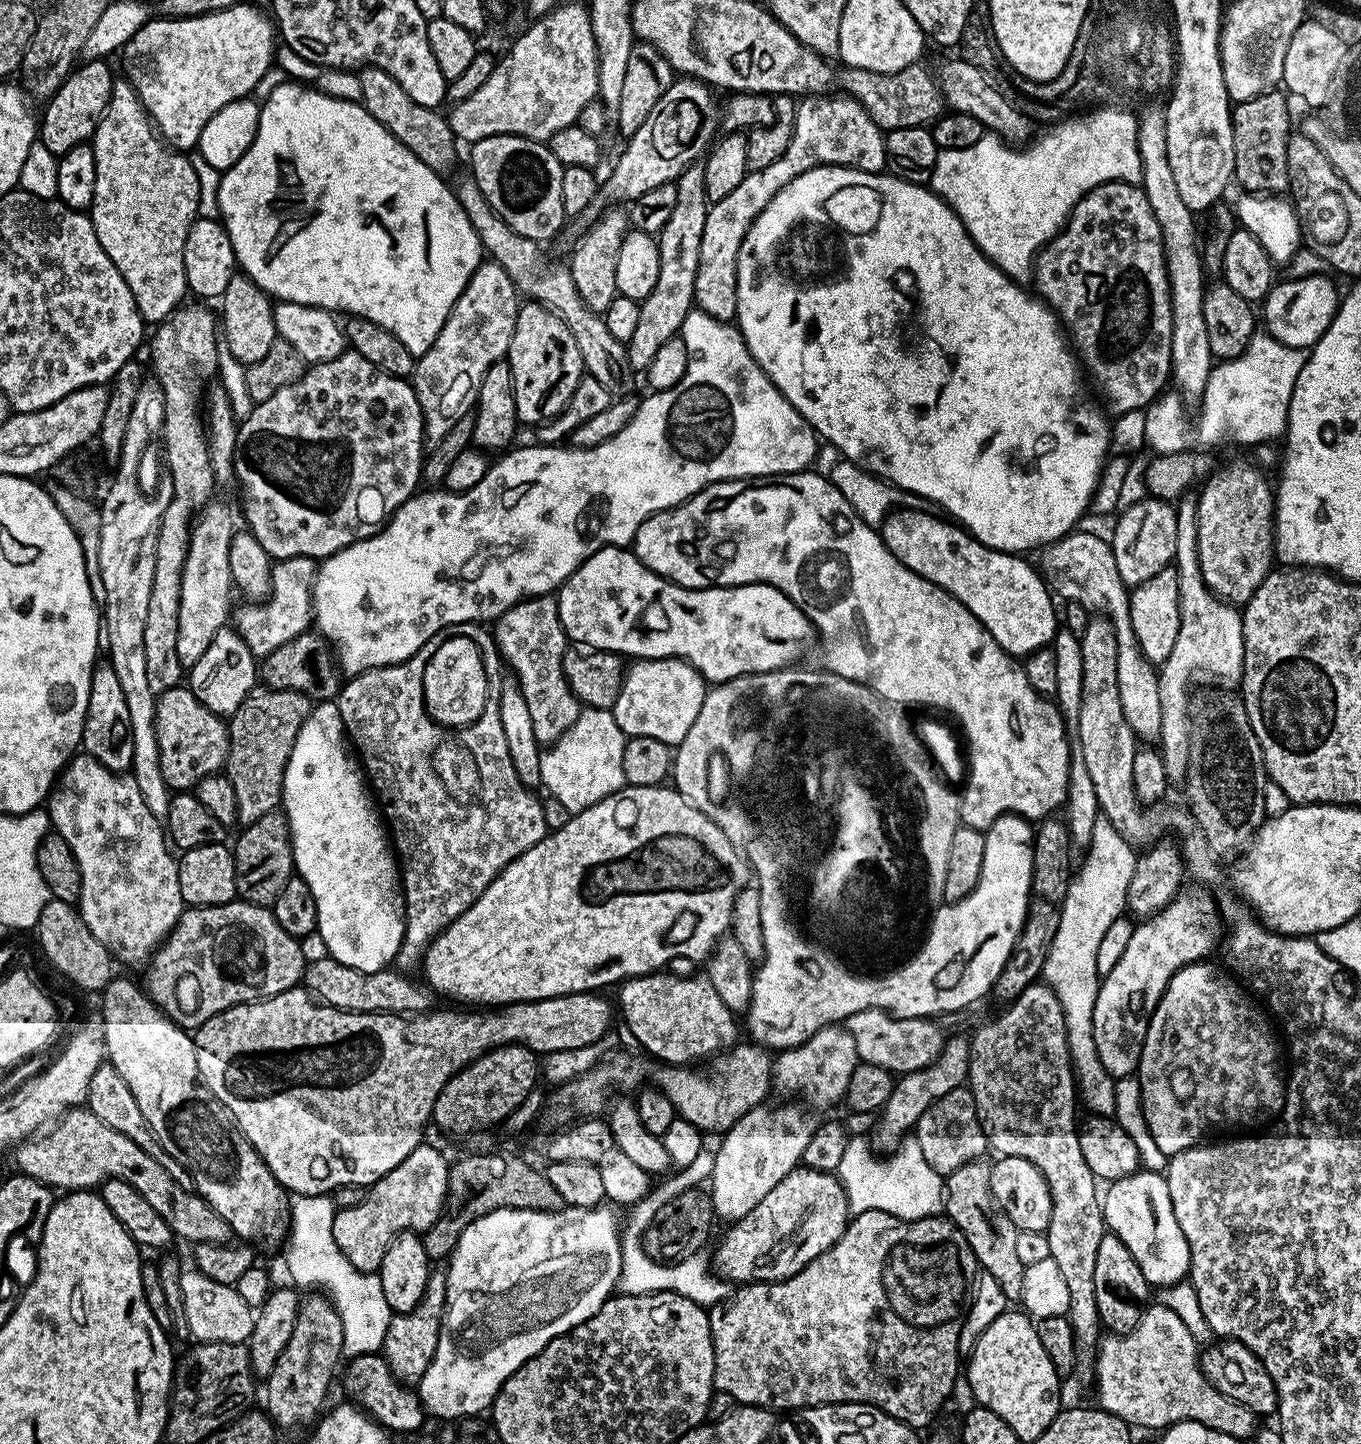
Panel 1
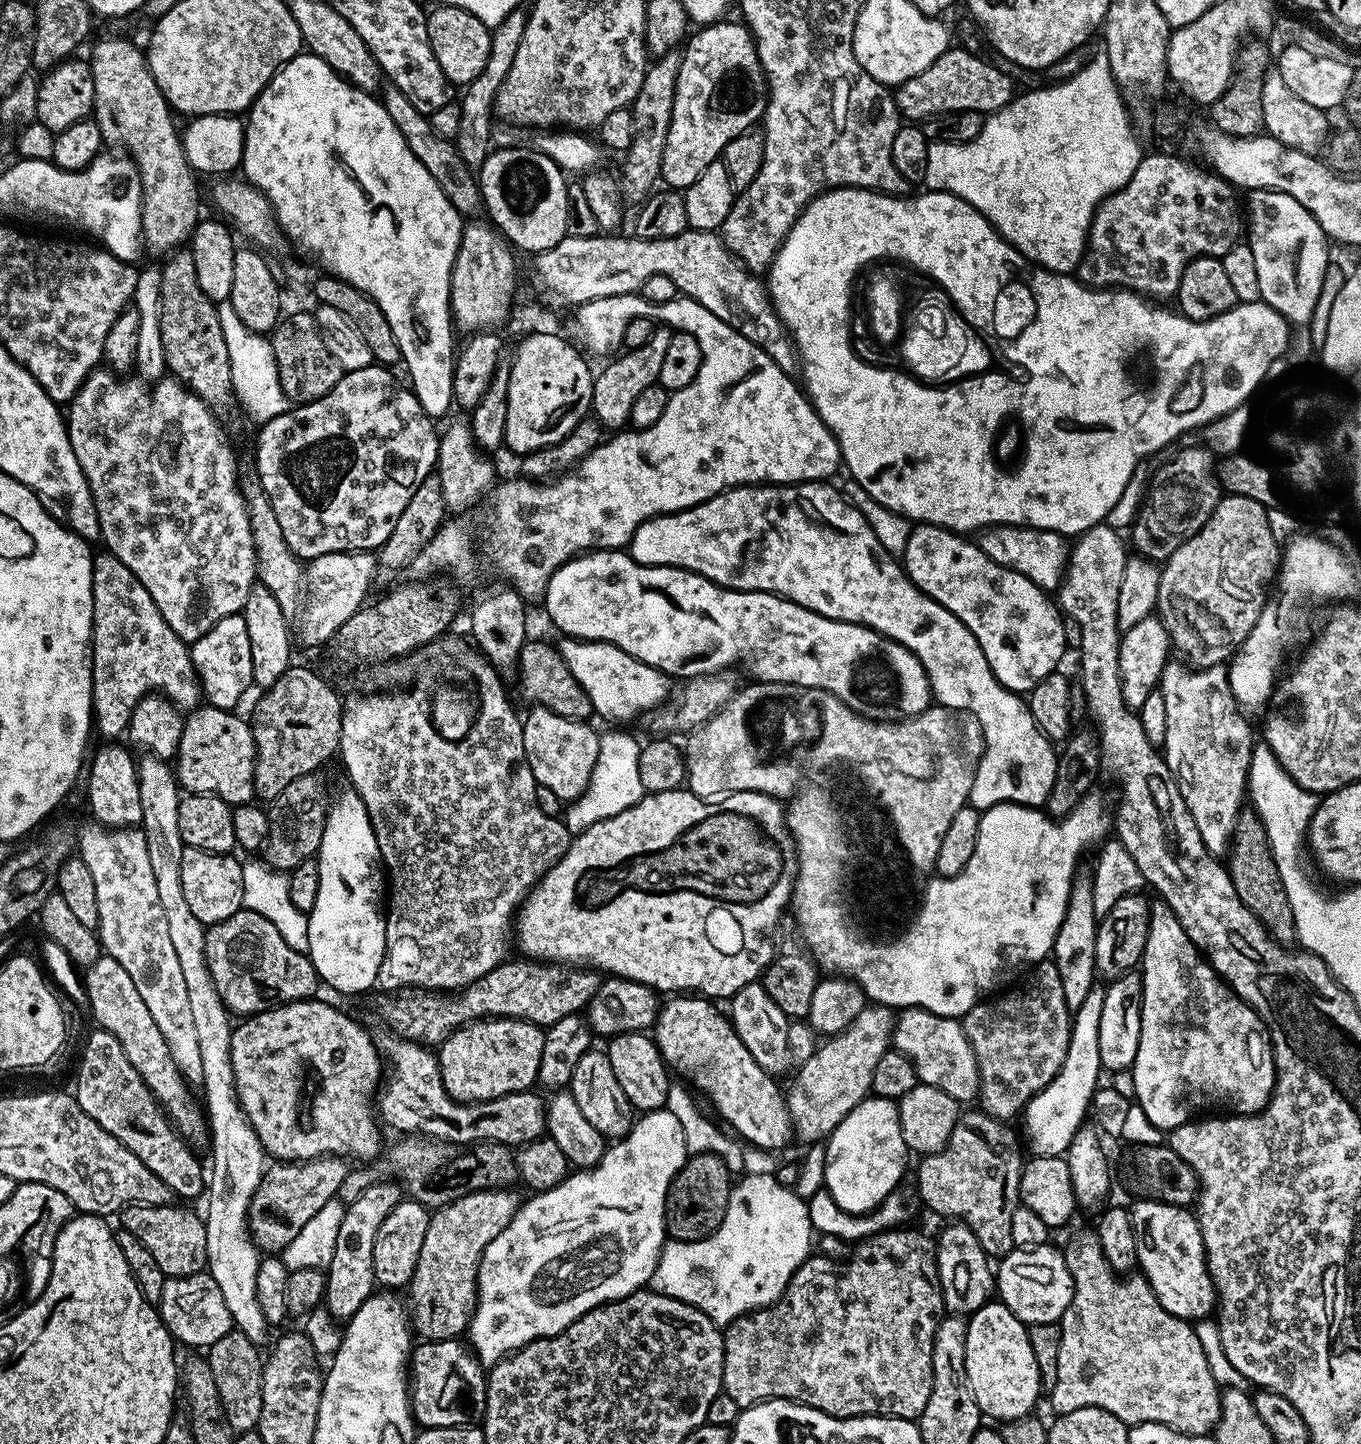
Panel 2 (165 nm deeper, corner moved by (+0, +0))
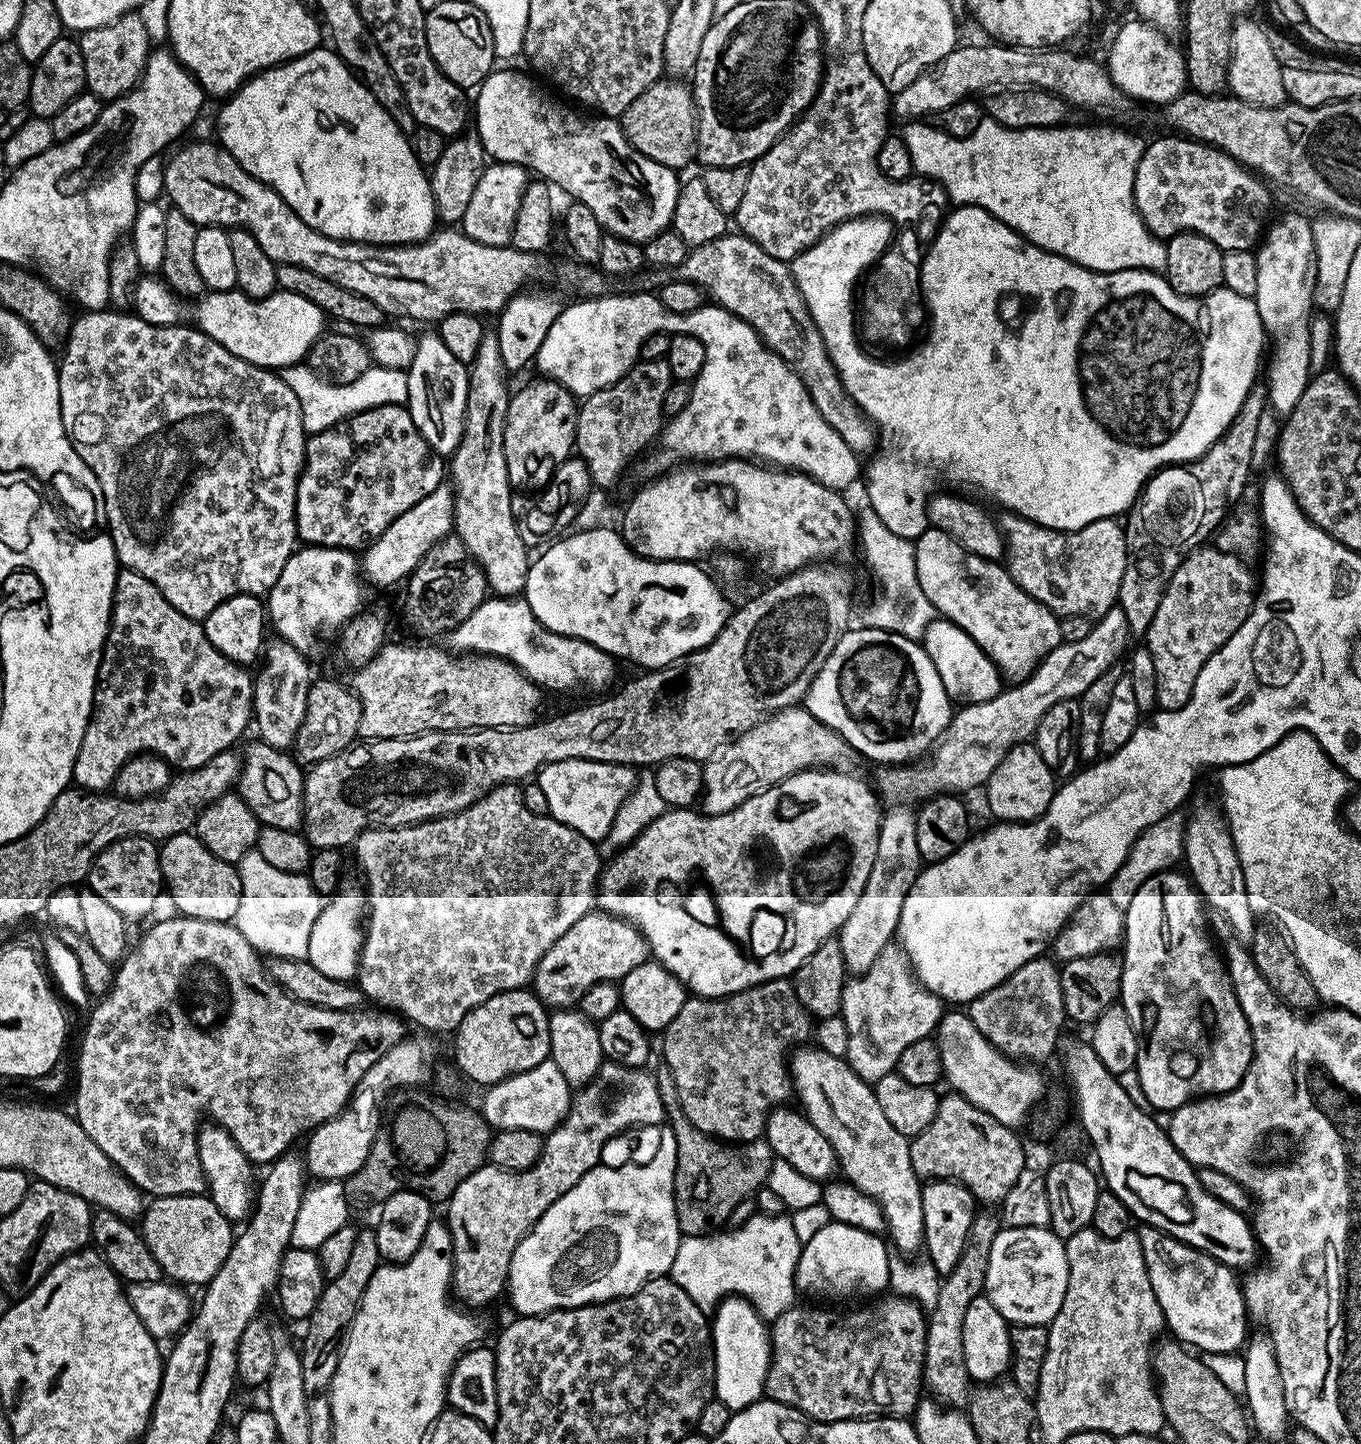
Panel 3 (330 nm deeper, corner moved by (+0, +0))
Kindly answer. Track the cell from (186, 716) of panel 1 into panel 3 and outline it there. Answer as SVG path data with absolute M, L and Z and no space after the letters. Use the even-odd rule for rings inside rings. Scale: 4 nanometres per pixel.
M263 742L255 743L242 752L239 796L244 799L246 806L250 806L263 827L278 830L299 829L304 822L305 769L287 751Z

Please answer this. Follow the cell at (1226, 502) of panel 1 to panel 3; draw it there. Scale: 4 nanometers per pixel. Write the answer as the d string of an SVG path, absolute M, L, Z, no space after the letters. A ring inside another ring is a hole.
M1201 546L1189 552L1174 570L1166 590L1162 594L1162 602L1158 602L1158 614L1150 622L1146 633L1146 647L1154 658L1156 679L1156 703L1161 709L1171 710L1186 706L1192 697L1194 682L1198 682L1198 670L1206 666L1206 662L1219 648L1231 638L1238 626L1252 613L1254 597L1258 592L1258 580L1252 577L1245 561L1239 556L1224 552L1215 546Z

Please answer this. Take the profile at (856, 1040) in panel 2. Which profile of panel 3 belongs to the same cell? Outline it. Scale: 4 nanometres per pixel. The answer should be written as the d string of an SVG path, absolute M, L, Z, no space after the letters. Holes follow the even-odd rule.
M899 946L884 948L878 958L874 958L874 966L853 975L842 990L839 1016L846 1022L846 1034L850 1034L848 1065L869 1082L895 1072L902 1050L906 1050L910 1042L929 1039L945 1011L940 997L917 980L904 949Z

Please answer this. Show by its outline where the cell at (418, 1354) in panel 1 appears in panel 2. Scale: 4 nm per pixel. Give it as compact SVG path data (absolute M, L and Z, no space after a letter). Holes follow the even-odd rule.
M491 1188L481 1192L467 1192L454 1202L435 1209L428 1217L426 1238L422 1242L422 1254L418 1254L418 1266L412 1275L412 1282L407 1289L407 1303L410 1305L410 1323L415 1335L421 1341L455 1340L463 1337L468 1330L468 1323L476 1309L476 1279L482 1262L482 1254L519 1210L522 1200L515 1196L515 1191L507 1188Z

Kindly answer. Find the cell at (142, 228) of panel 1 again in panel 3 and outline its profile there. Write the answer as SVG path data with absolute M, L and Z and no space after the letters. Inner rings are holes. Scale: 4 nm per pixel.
M128 12L106 26L79 33L78 39L82 50L82 66L86 66L84 83L87 91L93 92L101 102L125 96L140 81L150 51L148 28L140 14Z

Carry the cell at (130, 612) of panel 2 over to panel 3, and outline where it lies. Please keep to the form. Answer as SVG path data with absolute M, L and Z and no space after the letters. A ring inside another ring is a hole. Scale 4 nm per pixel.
M129 568L117 571L114 598L112 599L112 621L108 627L108 637L104 643L104 653L100 659L100 669L96 675L96 692L92 696L92 717L88 719L86 734L82 738L82 746L78 750L78 758L74 762L74 770L72 771L75 787L85 792L103 793L115 785L118 770L122 770L122 766L126 761L132 759L133 756L141 754L158 756L160 759L165 760L173 769L187 770L210 762L210 758L214 758L219 752L229 751L235 745L232 743L247 728L250 728L250 725L253 723L253 683L253 673L247 667L238 665L230 658L223 656L210 642L210 638L206 638L203 623L199 620L191 620L186 614L182 614L177 608L170 606L170 602L166 602L162 590L158 590L158 586L154 586L154 582L142 578L142 574L138 574Z

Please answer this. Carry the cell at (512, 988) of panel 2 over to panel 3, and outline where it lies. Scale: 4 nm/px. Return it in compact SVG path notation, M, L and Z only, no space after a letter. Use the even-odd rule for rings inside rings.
M593 910L578 918L578 922L574 922L574 926L570 926L570 930L566 930L566 934L562 934L562 938L558 938L558 942L540 956L530 988L549 1009L568 1010L579 1005L591 987L623 980L630 970L634 970L634 966L642 966L649 956L644 935L629 920Z

